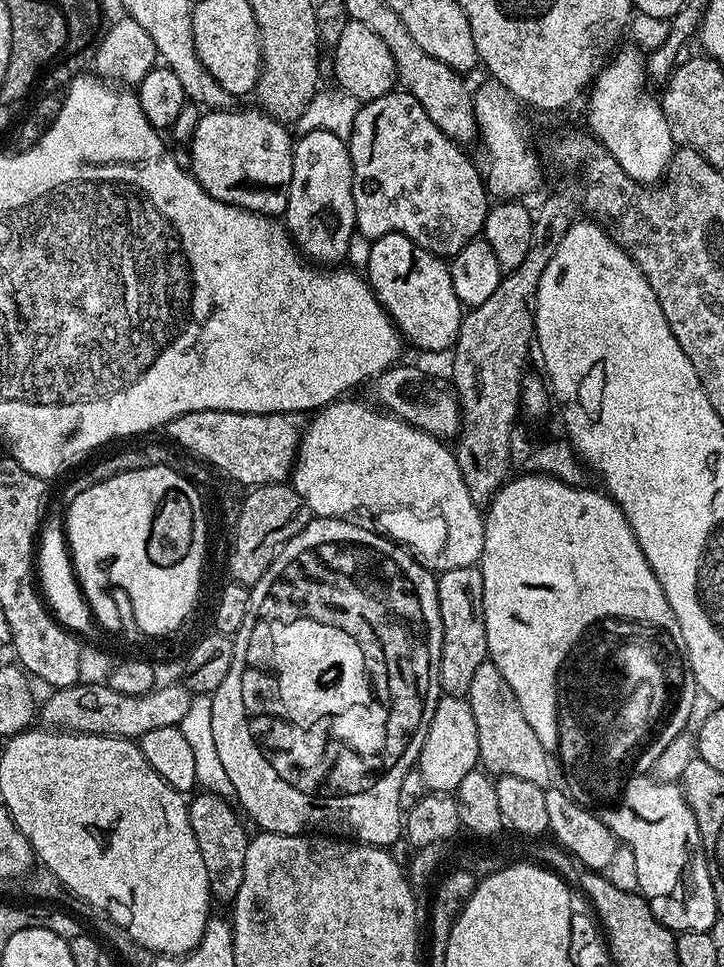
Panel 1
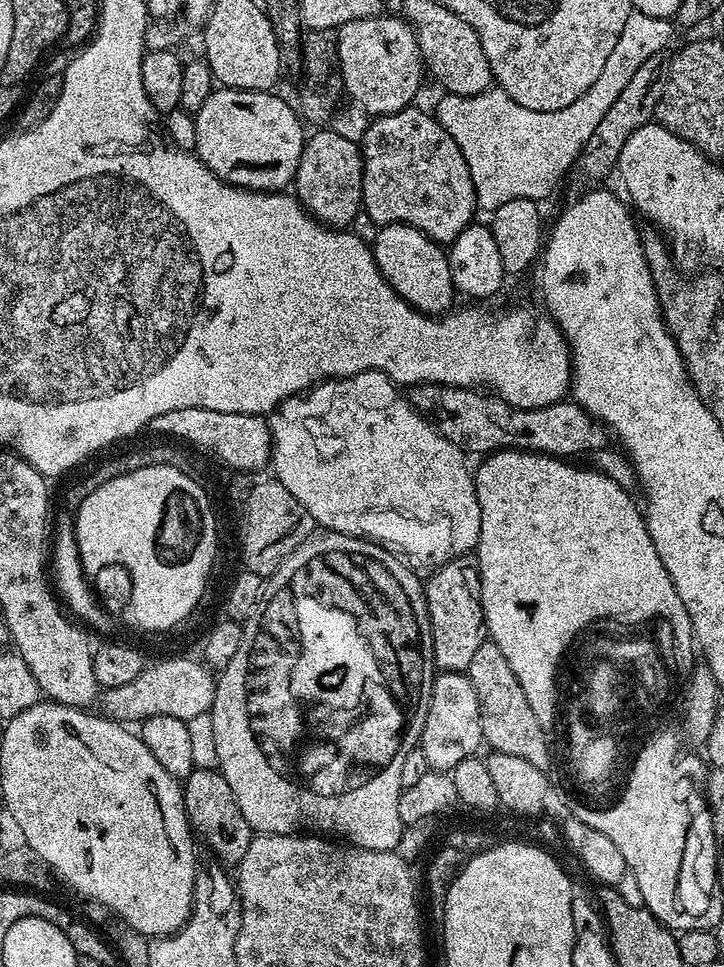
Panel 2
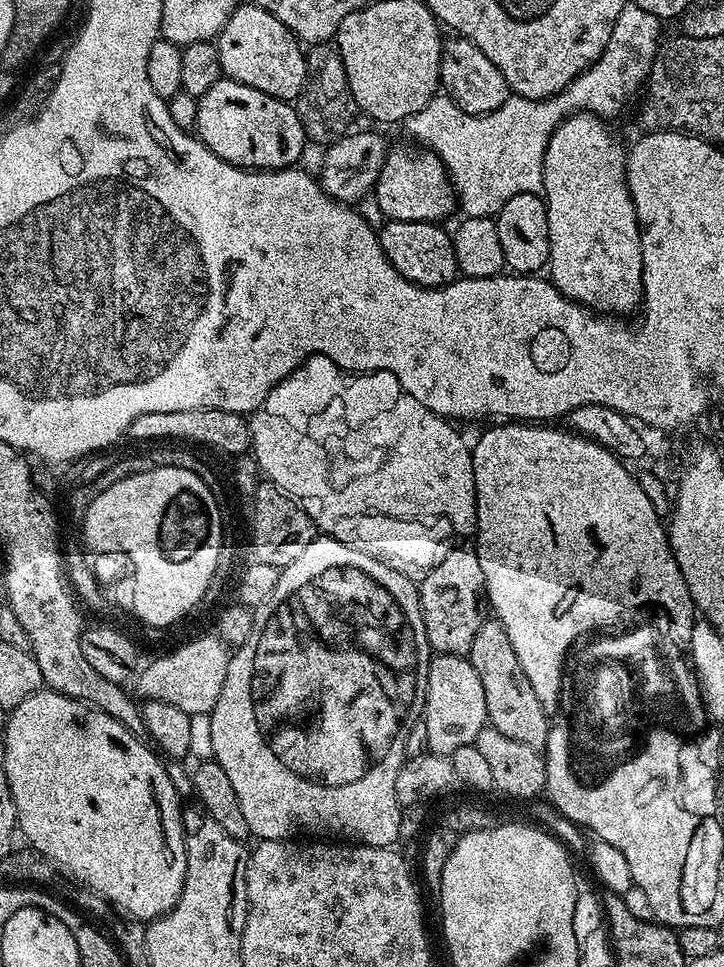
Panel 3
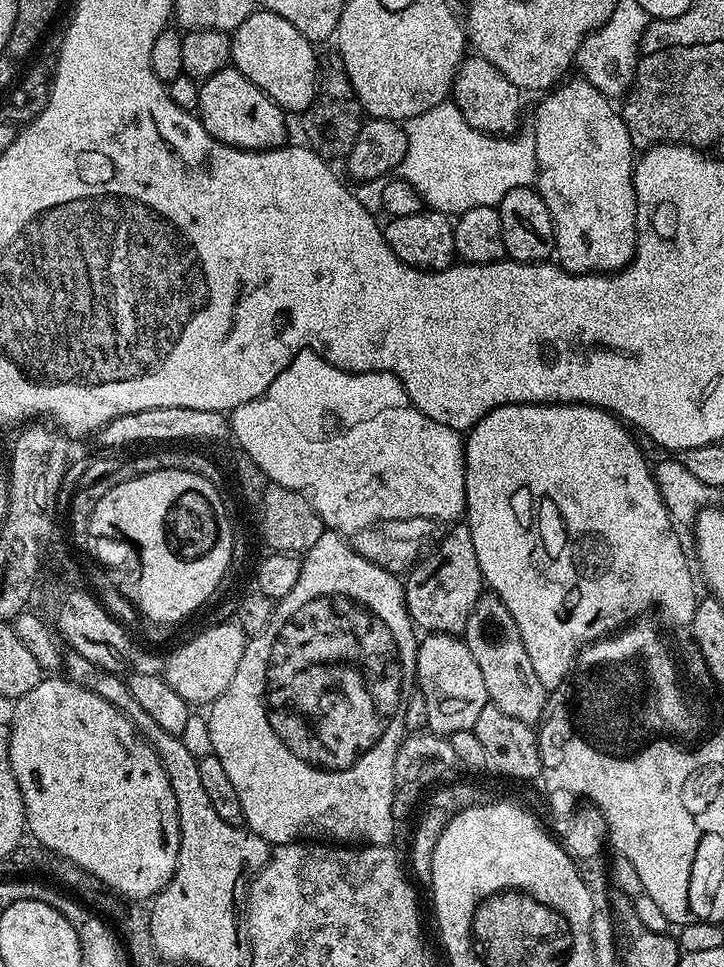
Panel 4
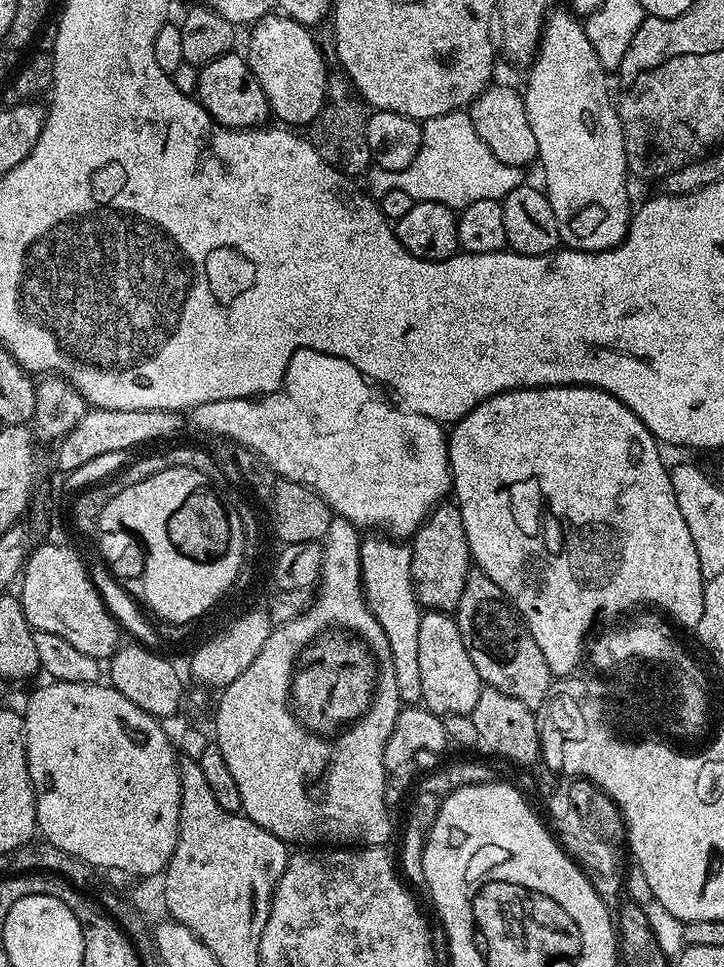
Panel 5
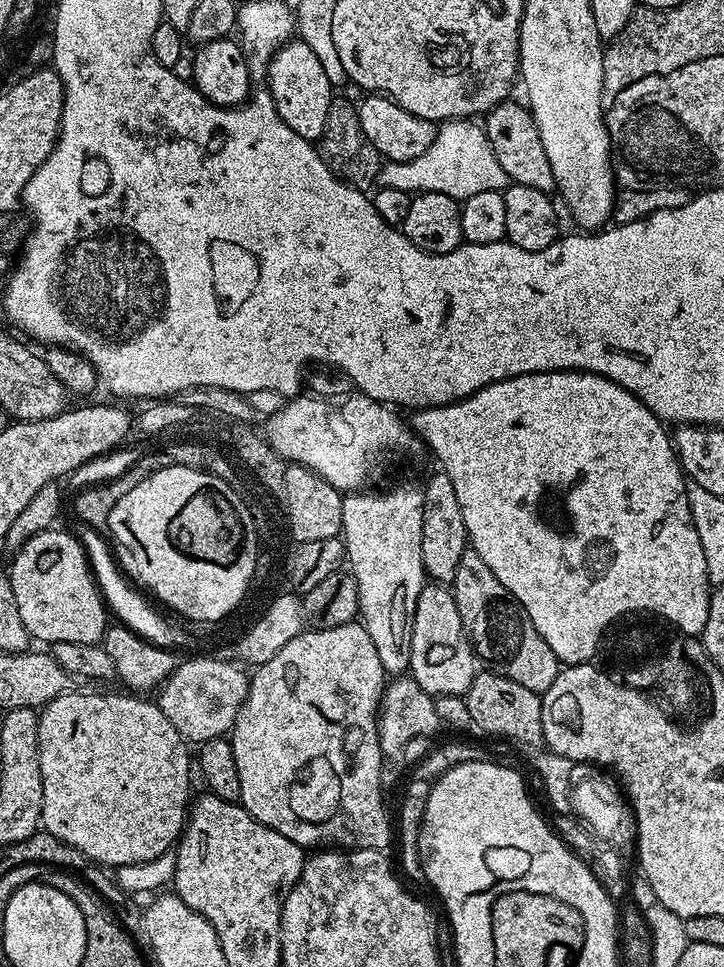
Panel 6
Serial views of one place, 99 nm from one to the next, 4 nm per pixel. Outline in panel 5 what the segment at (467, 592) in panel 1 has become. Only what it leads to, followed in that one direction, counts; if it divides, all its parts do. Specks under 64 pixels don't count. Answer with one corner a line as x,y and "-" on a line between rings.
441,502
428,513
423,524
416,529
410,540
412,550
412,585
416,596
425,609
433,612
455,613
456,607
462,602
462,592
466,590
466,578
474,561
472,551
466,542
466,530
462,526
462,514
455,503

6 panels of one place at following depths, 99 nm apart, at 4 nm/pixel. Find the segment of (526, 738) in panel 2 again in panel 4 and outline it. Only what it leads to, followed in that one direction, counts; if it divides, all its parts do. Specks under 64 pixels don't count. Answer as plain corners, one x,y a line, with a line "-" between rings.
485,591
478,602
474,602
474,610
470,610
462,639
470,654
474,654
478,670
482,670
490,703
498,706
502,714
518,718
518,722
535,725
545,715
544,703
545,706
549,703
550,696
538,679
538,674
534,674
530,654
526,654
526,646
522,646
522,634
518,634
518,622
514,622
514,614
506,610
506,602
502,602
495,592

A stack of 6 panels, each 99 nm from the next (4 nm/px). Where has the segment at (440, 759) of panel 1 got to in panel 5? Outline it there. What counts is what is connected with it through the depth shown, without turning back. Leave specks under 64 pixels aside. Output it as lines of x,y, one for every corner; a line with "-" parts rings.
425,611
418,626
418,670
422,670
422,704
438,717
471,716
481,690
480,675
466,654
460,627
446,612

